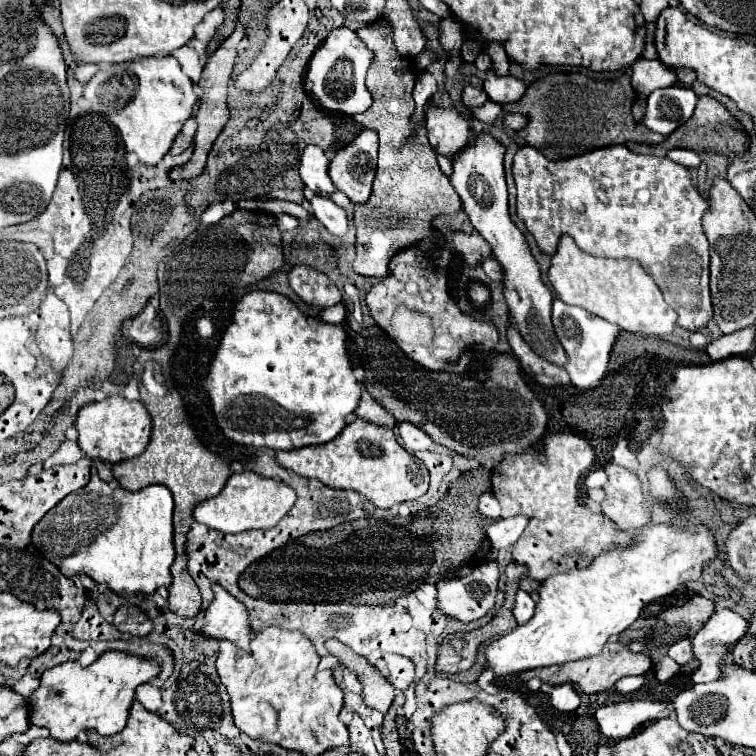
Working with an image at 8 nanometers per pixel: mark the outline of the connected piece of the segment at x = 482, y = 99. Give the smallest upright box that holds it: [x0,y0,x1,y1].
[462,87,488,109]

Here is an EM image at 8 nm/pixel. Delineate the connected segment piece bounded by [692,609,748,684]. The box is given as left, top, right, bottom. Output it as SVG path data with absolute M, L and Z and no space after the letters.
M722 609L708 619L692 639L692 650L700 659L700 669L692 673L694 684L708 683L720 677L718 665L727 663L726 657L731 650L725 645L738 641L746 629L746 619L730 609Z

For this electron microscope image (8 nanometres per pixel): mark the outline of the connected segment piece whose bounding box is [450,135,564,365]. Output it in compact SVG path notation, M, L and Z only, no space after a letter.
M482 135L470 143L454 161L452 161L452 177L450 183L454 185L456 193L460 195L462 209L468 215L472 227L486 239L492 249L492 257L502 267L502 283L504 283L504 299L510 309L510 317L524 337L524 341L536 351L540 357L564 365L564 349L560 347L552 321L550 321L550 307L552 307L552 293L540 279L540 267L530 253L528 241L524 233L512 223L508 213L508 193L504 181L504 145L492 139L490 135Z

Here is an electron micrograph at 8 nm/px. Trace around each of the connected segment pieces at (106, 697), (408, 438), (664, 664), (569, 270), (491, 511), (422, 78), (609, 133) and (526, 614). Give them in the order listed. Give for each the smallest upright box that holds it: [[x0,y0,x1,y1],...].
[[28,651,160,741],[398,421,432,453],[656,657,680,681],[548,235,676,337],[478,493,500,519],[414,71,438,111],[502,71,664,161],[514,591,536,625]]

